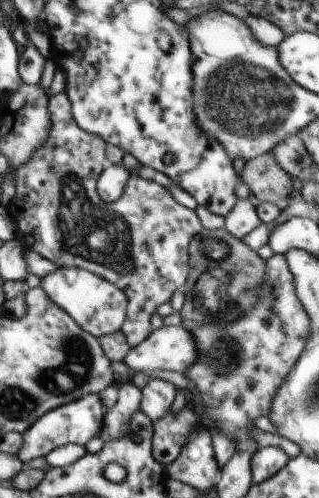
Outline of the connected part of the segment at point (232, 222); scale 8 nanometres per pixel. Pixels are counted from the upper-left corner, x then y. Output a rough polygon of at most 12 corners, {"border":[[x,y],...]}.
{"border":[[250,199],[237,200],[223,228],[238,239],[262,225]]}

